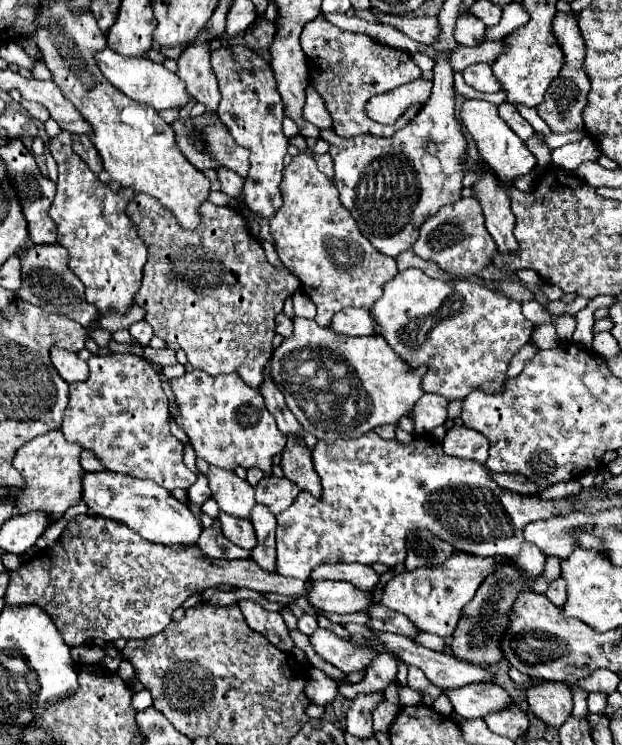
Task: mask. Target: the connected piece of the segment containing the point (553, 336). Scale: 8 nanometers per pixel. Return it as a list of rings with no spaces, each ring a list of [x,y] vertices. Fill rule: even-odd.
[[[540,324],[534,328],[532,340],[536,342],[538,348],[552,348],[558,344],[558,334],[552,324]]]

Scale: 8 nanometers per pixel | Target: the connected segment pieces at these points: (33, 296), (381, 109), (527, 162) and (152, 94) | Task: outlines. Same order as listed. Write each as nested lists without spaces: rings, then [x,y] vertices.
[[[60,244],[32,246],[30,250],[22,252],[22,260],[24,260],[24,278],[22,278],[22,290],[16,294],[18,298],[24,298],[26,302],[34,302],[36,306],[48,312],[68,316],[70,320],[76,320],[82,326],[88,326],[96,318],[98,310],[94,304],[86,302],[84,286],[80,278],[70,270],[68,266],[70,254],[64,250],[64,246]]]
[[[418,78],[416,82],[404,84],[388,94],[380,94],[371,98],[365,106],[365,112],[372,120],[380,124],[392,125],[410,106],[420,104],[424,106],[430,100],[432,82]]]
[[[466,98],[462,104],[462,112],[460,118],[466,126],[466,130],[472,134],[472,138],[476,140],[480,158],[484,160],[484,164],[498,176],[498,180],[508,186],[514,178],[524,176],[528,172],[532,172],[532,168],[536,166],[536,158],[532,156],[532,152],[528,150],[528,146],[524,144],[524,140],[520,140],[512,128],[500,118],[496,104],[490,104],[486,100],[472,100]]]
[[[106,46],[96,54],[96,64],[110,84],[114,84],[132,100],[148,104],[158,112],[166,108],[178,108],[178,106],[182,108],[190,100],[190,94],[184,90],[184,82],[180,82],[180,78],[176,78],[174,72],[166,70],[158,62],[152,62],[150,58],[128,58]]]

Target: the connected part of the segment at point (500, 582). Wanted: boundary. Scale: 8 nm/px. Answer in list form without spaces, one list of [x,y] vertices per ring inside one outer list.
[[[498,558],[498,564],[494,568],[494,572],[484,578],[484,582],[480,584],[476,596],[468,602],[468,606],[464,606],[460,622],[452,634],[452,656],[476,664],[476,666],[488,666],[494,662],[500,662],[504,658],[502,652],[502,638],[504,632],[508,628],[508,614],[516,602],[516,598],[520,596],[520,592],[532,590],[536,578],[526,576],[526,572],[510,558]]]

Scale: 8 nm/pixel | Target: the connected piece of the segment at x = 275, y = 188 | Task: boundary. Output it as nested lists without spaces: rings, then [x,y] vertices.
[[[222,46],[220,50],[214,50],[212,68],[222,94],[218,106],[220,120],[230,128],[234,140],[250,150],[250,172],[244,184],[244,204],[248,198],[248,210],[268,220],[282,206],[280,182],[288,148],[288,138],[282,132],[282,98],[278,94],[274,72],[262,56],[246,46]]]

